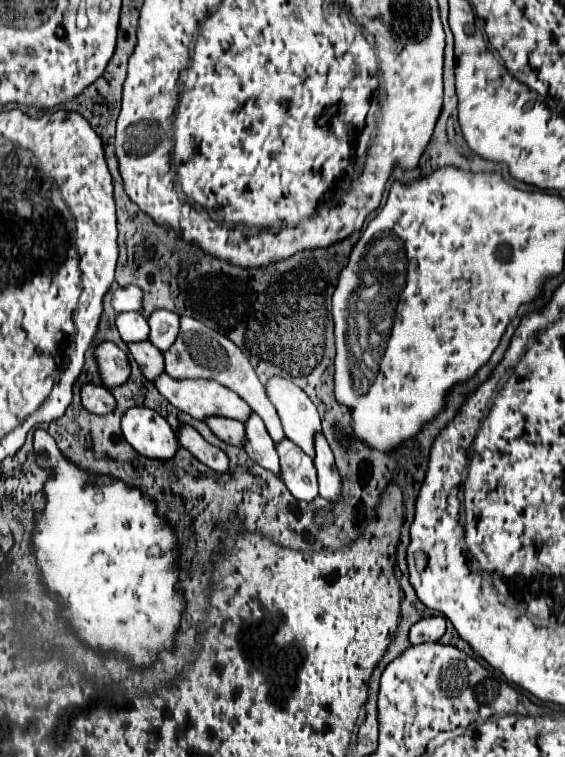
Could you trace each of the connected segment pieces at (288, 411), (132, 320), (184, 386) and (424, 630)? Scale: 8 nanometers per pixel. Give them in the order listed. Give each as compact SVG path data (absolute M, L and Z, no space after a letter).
M279 376L269 378L265 392L279 414L285 436L313 458L313 436L321 430L315 404L299 386Z
M121 312L115 318L115 326L119 330L119 336L129 342L141 342L149 336L147 320L139 312Z
M163 372L153 380L153 384L159 390L159 394L163 398L167 398L177 410L187 412L189 416L193 416L197 420L203 420L207 416L225 416L225 418L245 420L251 412L251 408L235 392L231 392L229 388L225 388L223 384L219 384L215 380L175 380Z
M433 616L423 618L417 624L411 626L409 642L411 644L423 644L423 642L439 642L439 638L445 634L445 618Z

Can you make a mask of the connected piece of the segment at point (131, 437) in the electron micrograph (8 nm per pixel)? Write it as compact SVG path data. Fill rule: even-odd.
M129 408L121 418L121 432L135 452L147 458L167 460L177 450L177 438L167 420L149 408Z

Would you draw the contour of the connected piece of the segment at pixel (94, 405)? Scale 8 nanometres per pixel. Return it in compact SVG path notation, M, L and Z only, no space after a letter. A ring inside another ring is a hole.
M83 384L81 386L81 404L91 414L107 414L115 408L115 398L105 386L95 384Z

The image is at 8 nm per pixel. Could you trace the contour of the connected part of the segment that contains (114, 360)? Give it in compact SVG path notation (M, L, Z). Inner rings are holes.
M101 342L95 348L95 362L99 366L101 382L107 388L121 386L129 378L129 360L123 350L119 350L113 342Z

